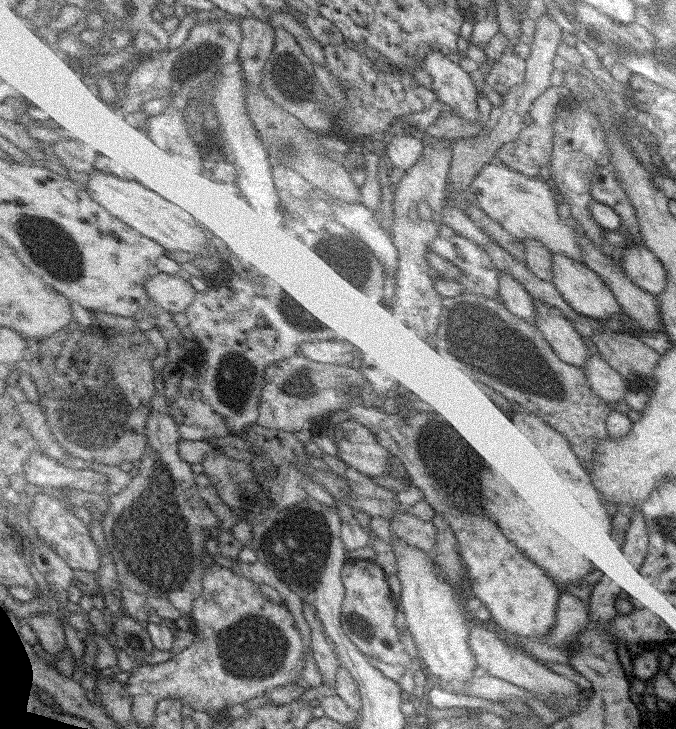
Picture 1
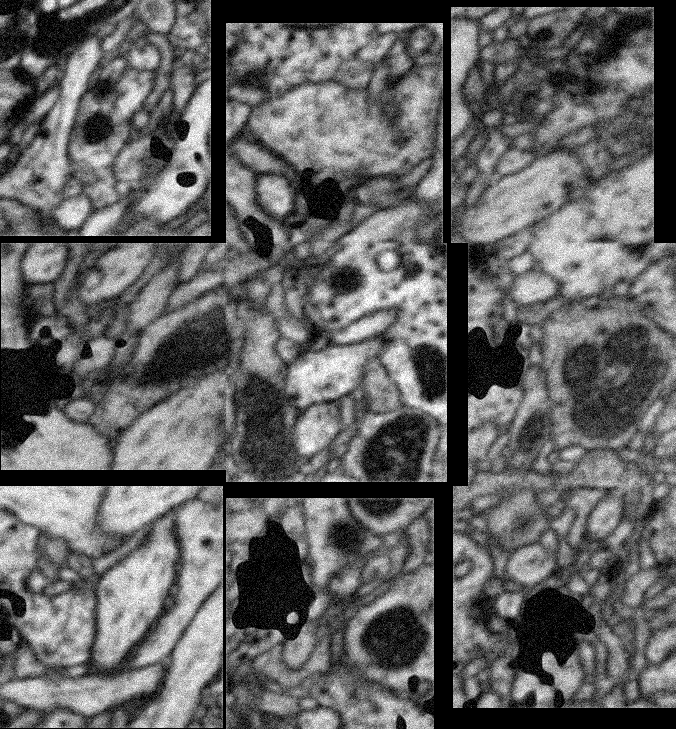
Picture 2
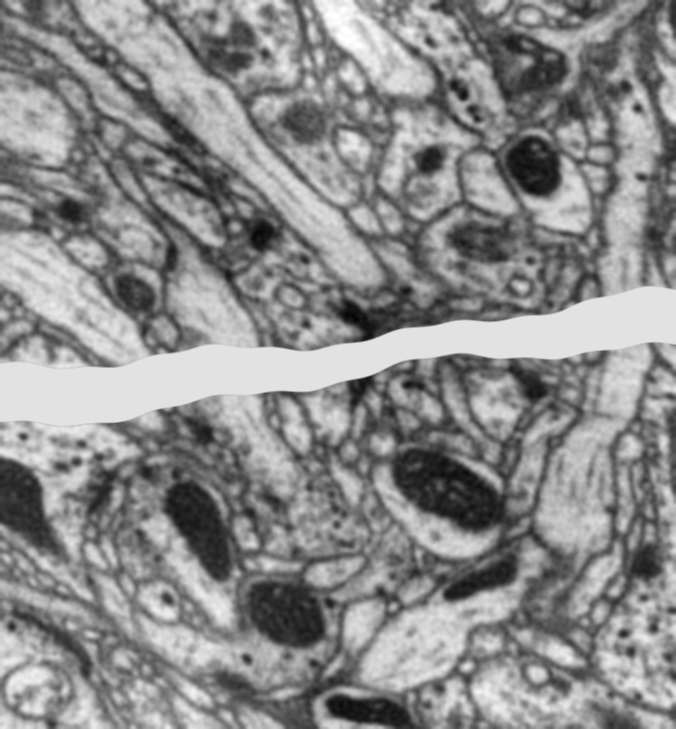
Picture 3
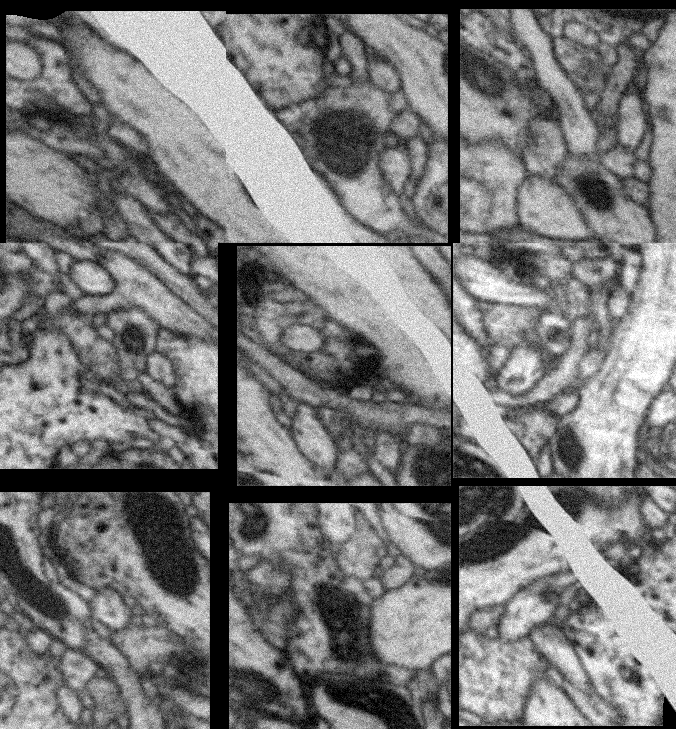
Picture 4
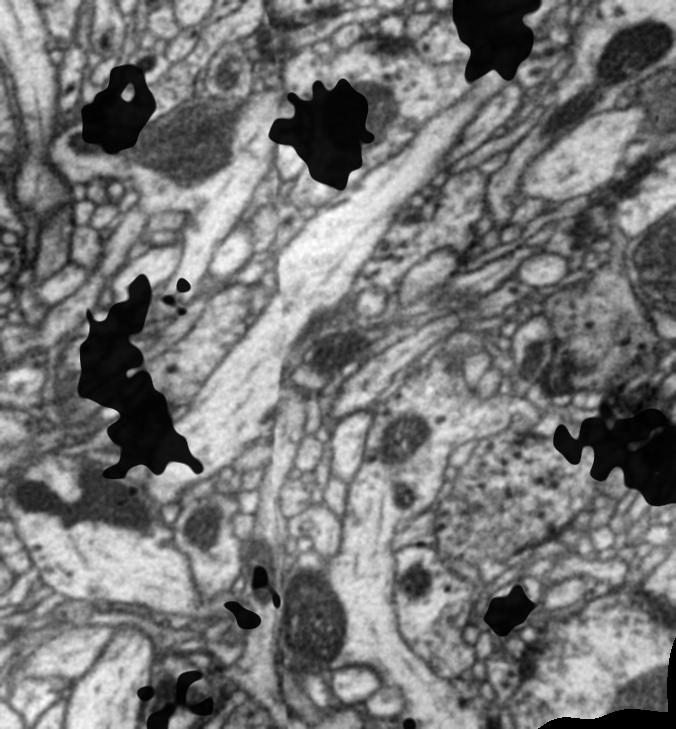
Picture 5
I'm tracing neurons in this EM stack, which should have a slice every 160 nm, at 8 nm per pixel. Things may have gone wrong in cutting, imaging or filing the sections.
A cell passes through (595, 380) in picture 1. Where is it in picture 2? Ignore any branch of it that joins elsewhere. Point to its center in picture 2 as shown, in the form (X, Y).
(97, 356)

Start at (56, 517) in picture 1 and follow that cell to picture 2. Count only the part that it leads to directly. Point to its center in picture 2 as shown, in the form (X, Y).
(608, 514)

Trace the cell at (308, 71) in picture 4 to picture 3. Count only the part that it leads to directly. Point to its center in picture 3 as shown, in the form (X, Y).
(240, 19)

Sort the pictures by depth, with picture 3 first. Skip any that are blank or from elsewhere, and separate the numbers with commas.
3, 4, 5, 2, 1

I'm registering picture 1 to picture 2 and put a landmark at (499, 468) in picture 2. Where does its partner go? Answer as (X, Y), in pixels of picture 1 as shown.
(188, 475)

